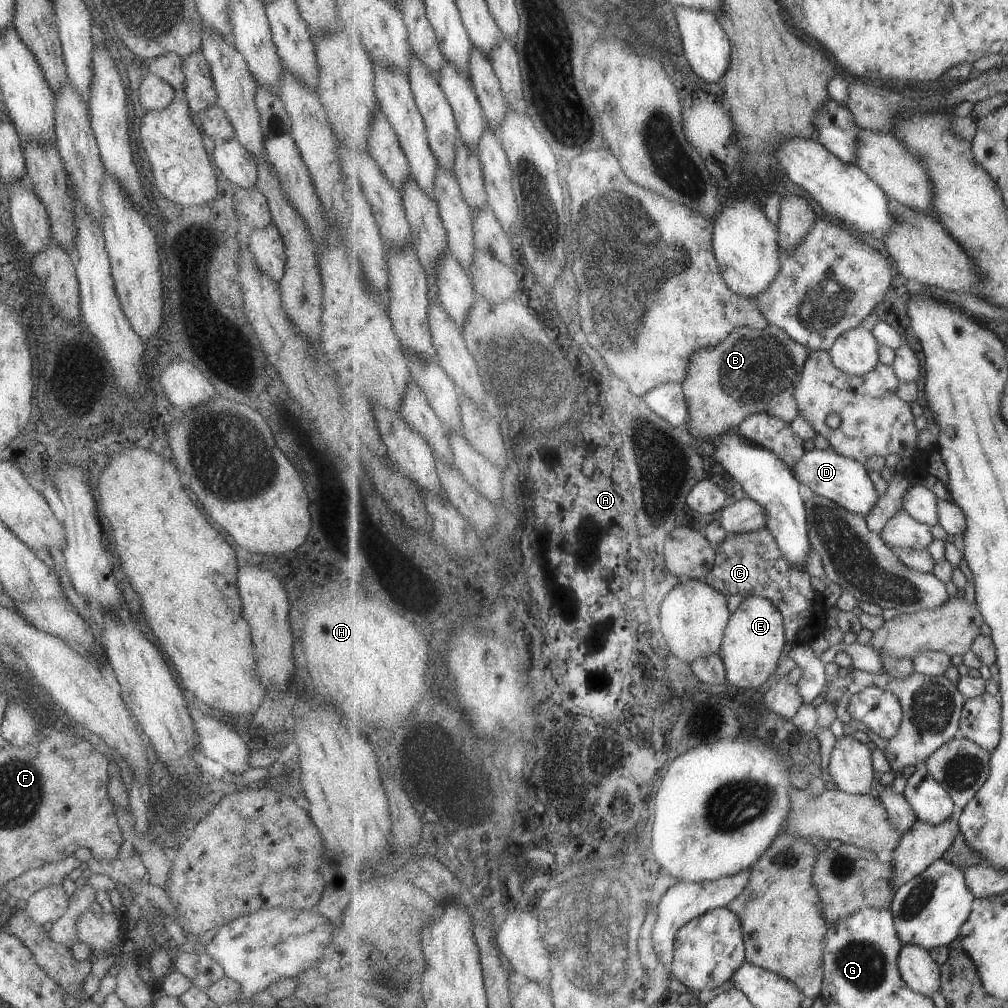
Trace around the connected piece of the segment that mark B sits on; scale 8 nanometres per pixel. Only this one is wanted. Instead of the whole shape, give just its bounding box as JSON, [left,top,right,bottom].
[682,324,811,442]

